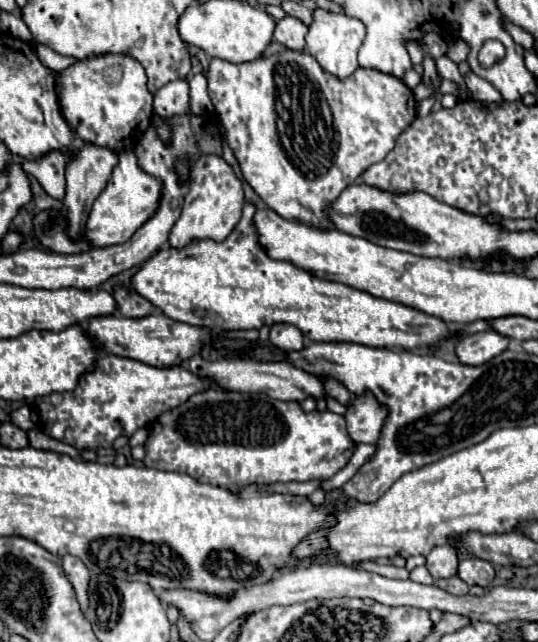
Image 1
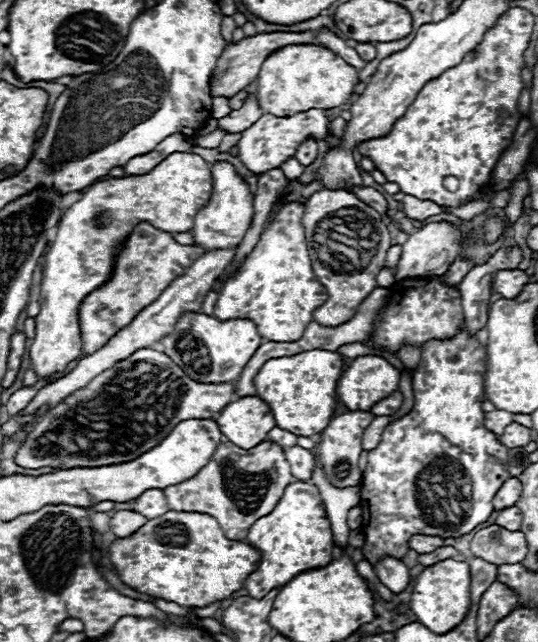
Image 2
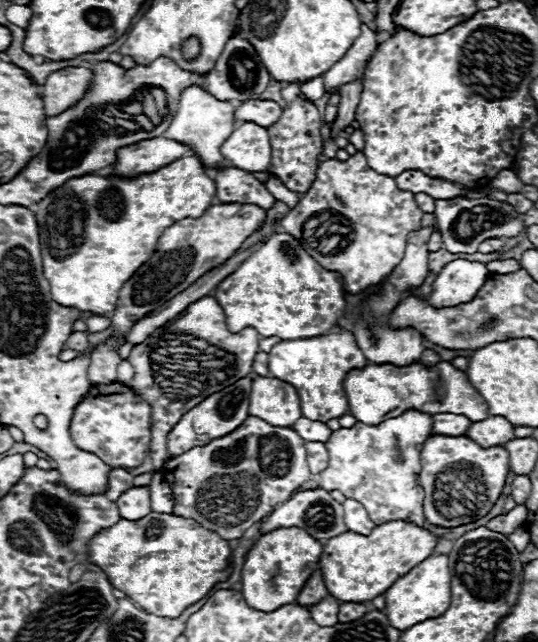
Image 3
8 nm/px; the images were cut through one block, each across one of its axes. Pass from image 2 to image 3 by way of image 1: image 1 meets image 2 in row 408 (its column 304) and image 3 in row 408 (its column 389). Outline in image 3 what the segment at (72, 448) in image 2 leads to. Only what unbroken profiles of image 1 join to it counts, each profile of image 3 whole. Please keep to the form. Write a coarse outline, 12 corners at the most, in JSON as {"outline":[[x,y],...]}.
{"outline":[[122,382],[94,384],[70,436],[112,468],[150,450],[152,408]]}

